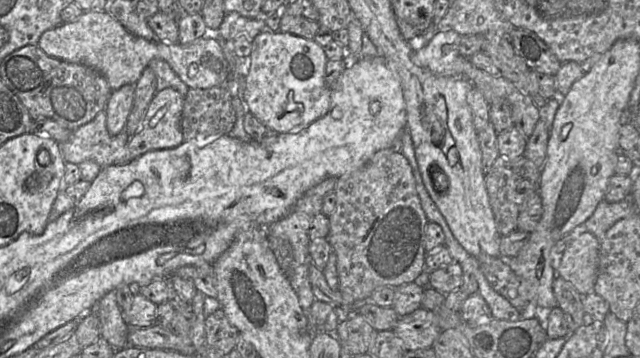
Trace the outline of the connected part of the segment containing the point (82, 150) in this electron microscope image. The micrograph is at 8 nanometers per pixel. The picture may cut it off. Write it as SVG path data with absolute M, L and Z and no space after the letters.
M104 109L92 121L72 131L69 139L59 146L67 163L80 165L93 161L104 168L129 162L127 144L130 138L125 130L115 136L109 134Z

